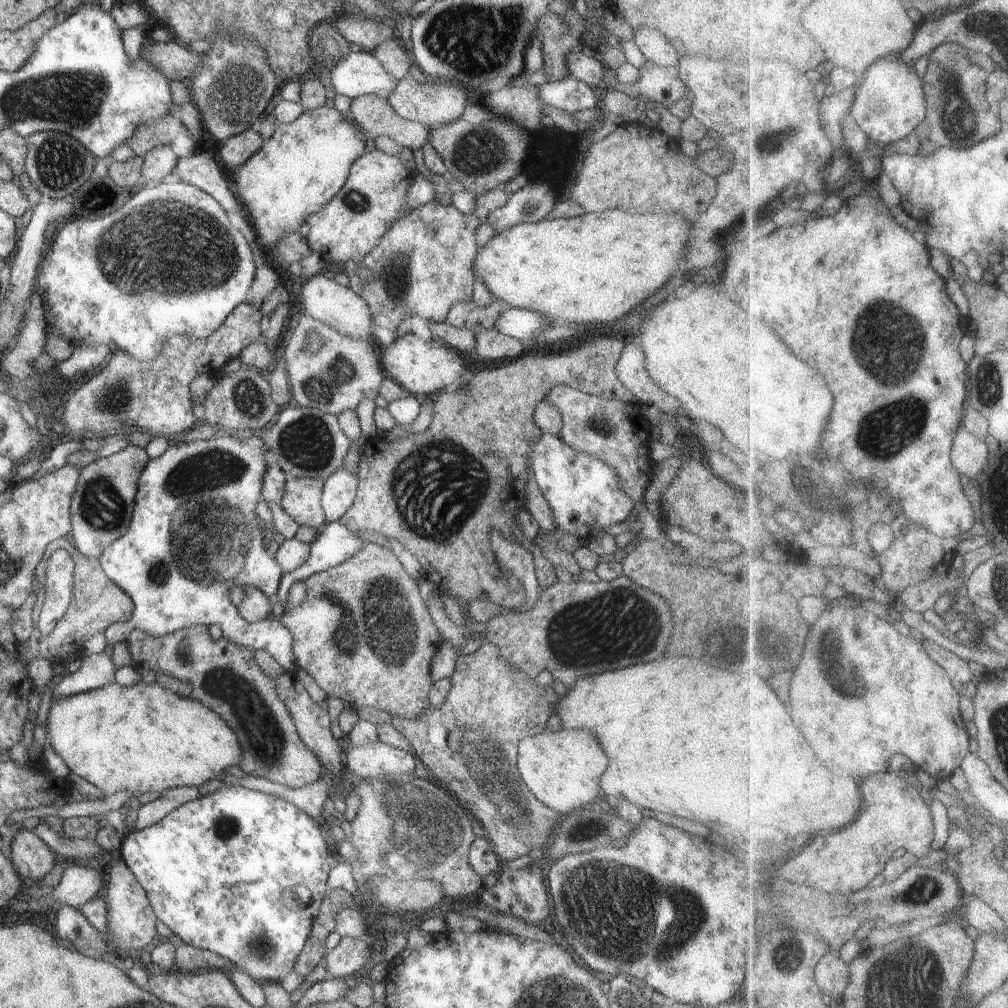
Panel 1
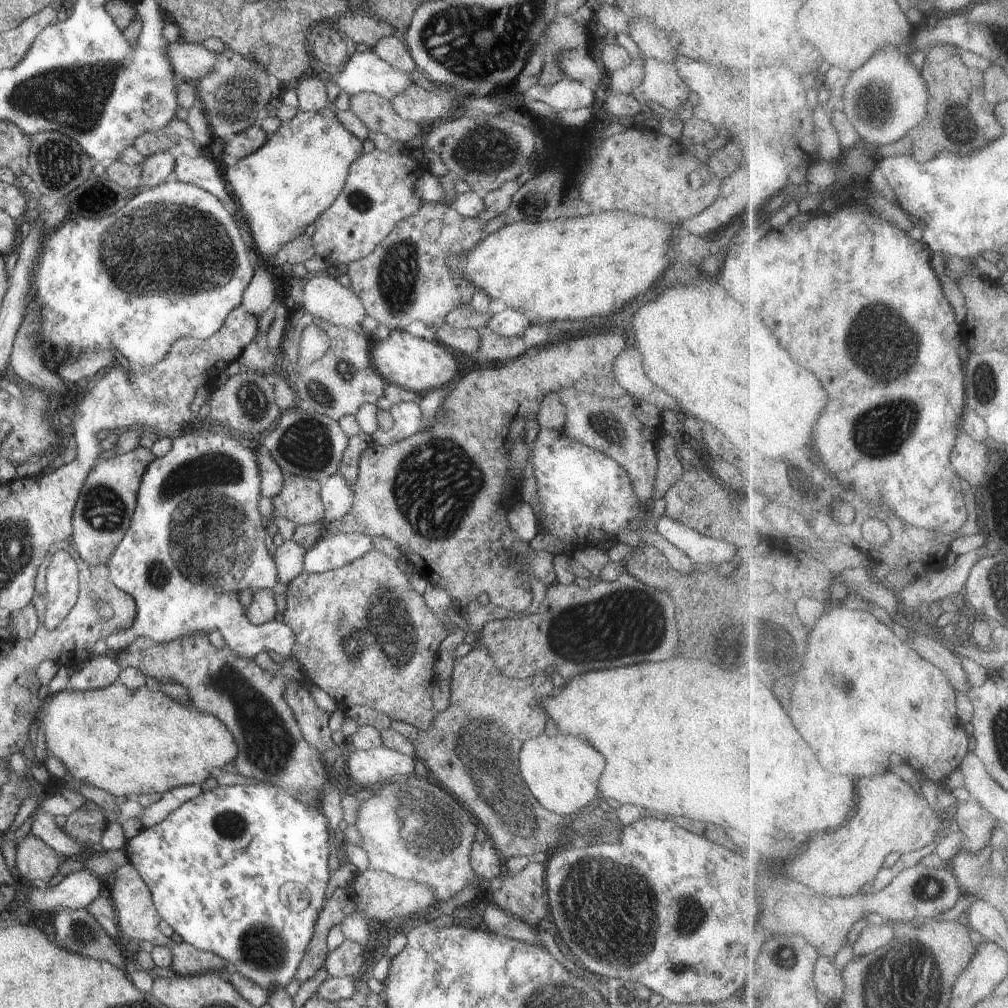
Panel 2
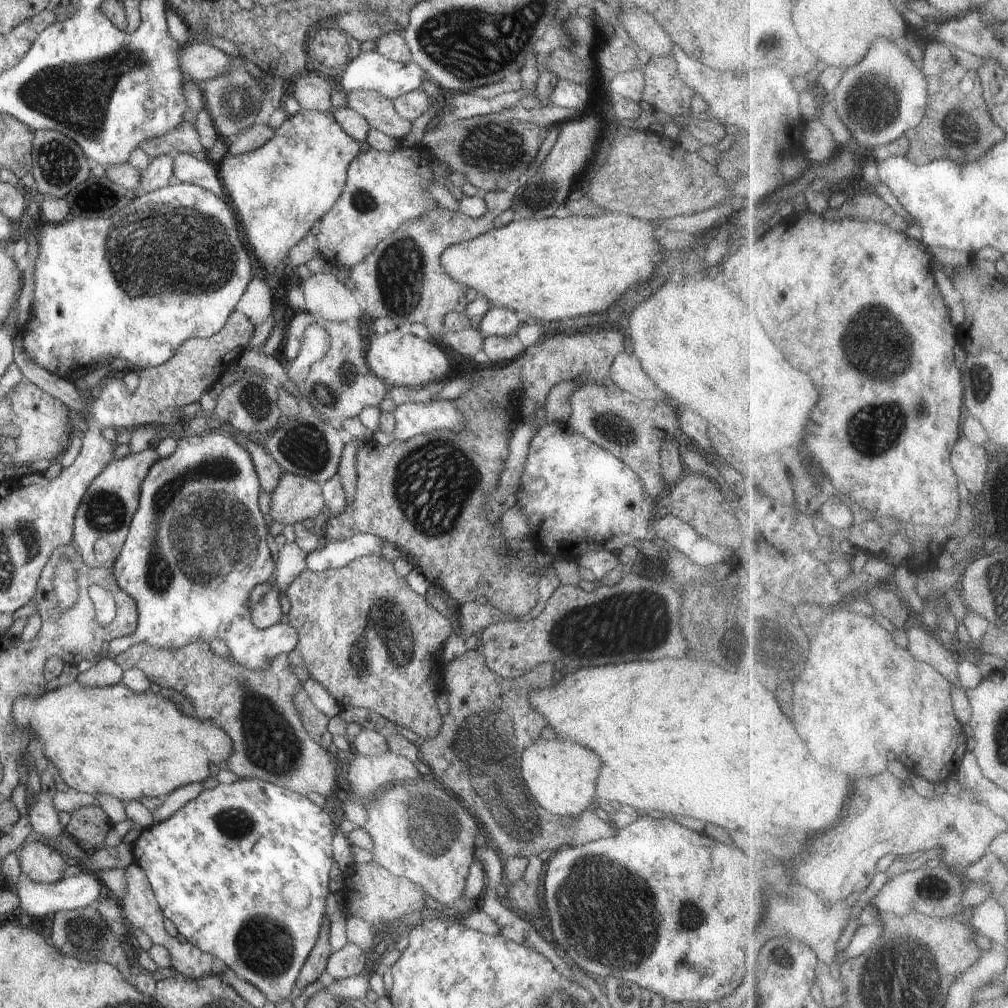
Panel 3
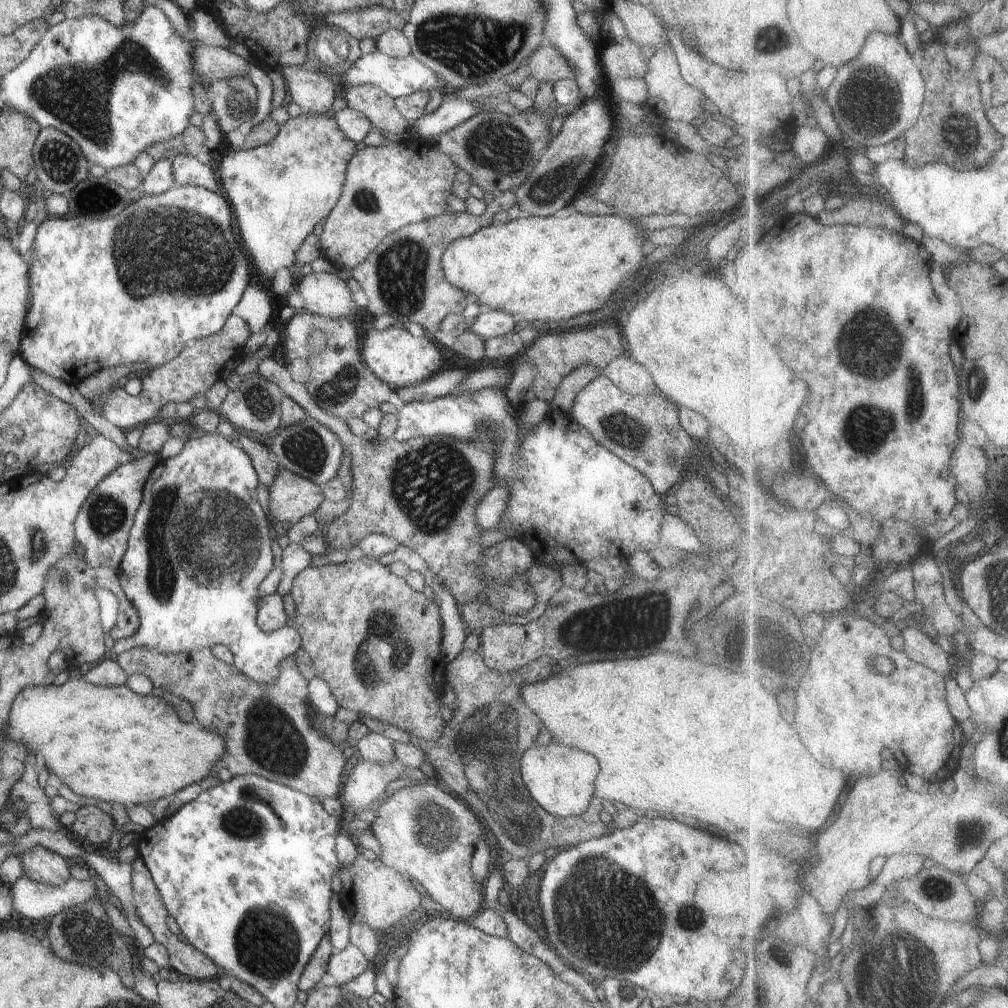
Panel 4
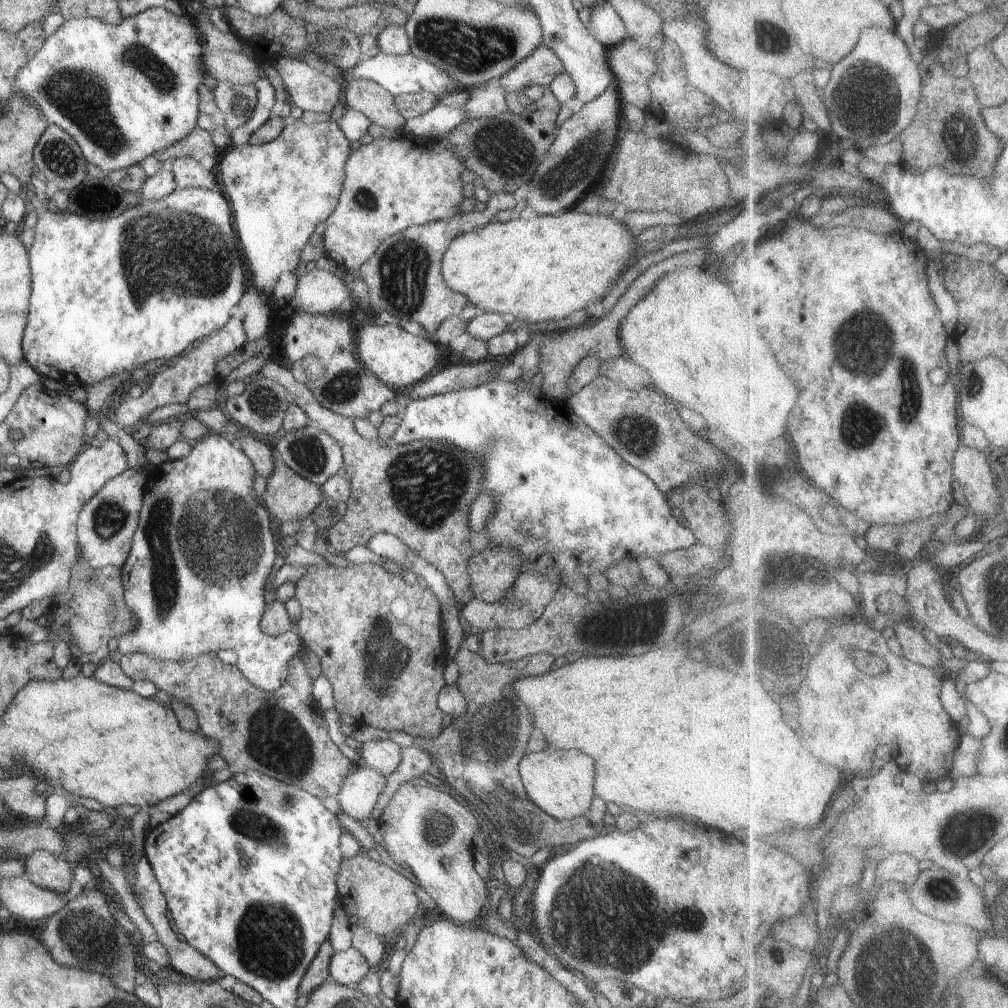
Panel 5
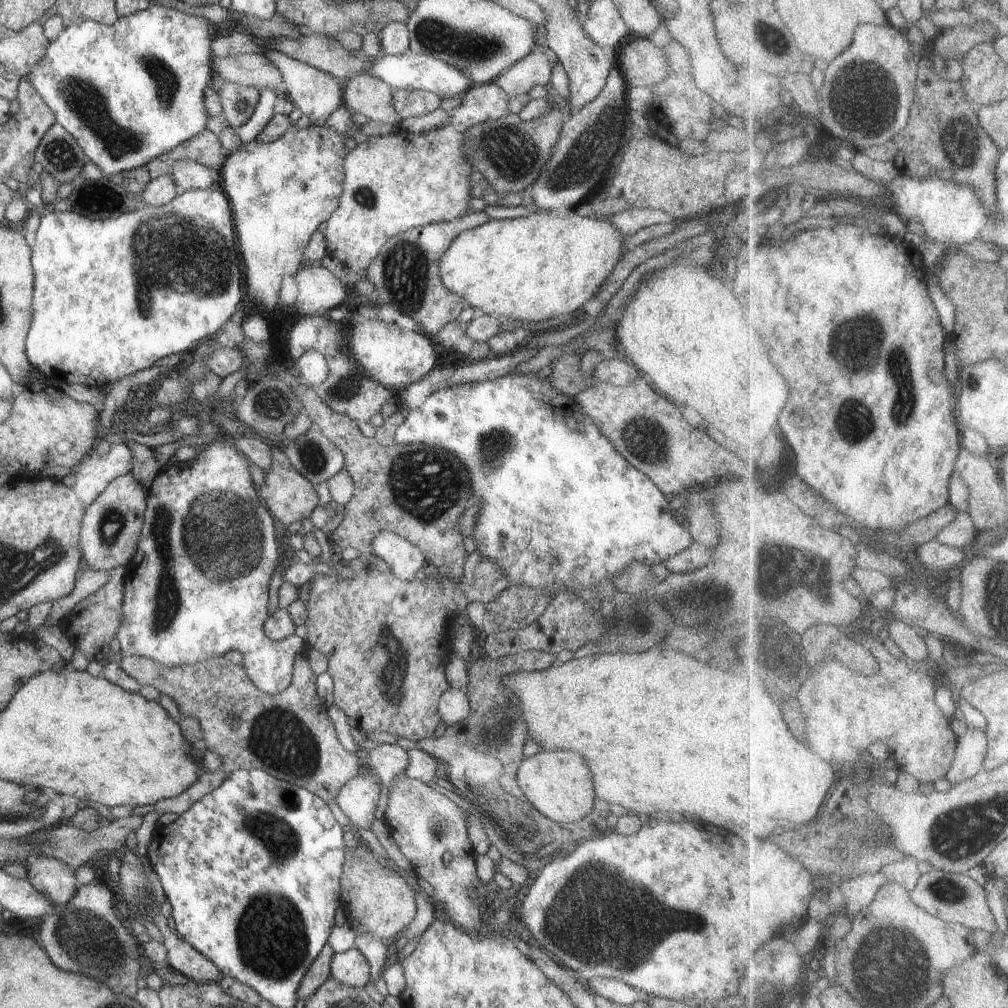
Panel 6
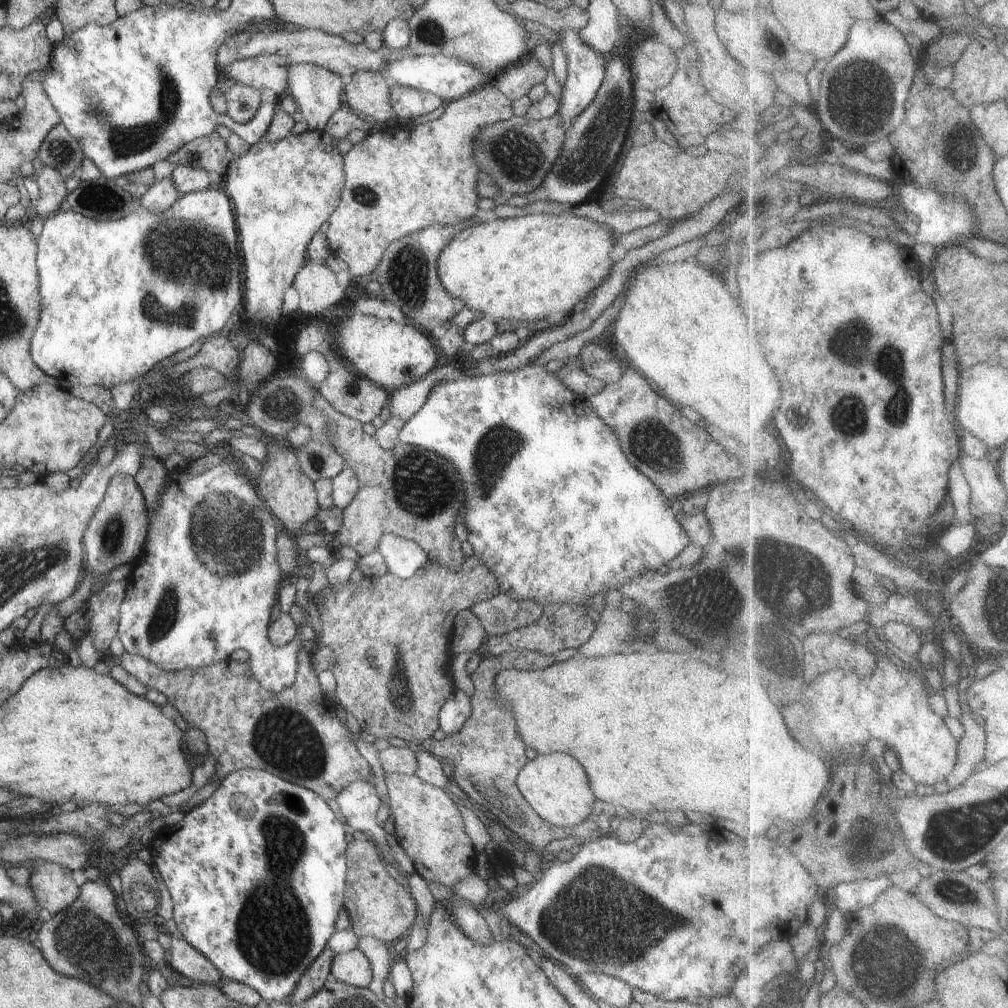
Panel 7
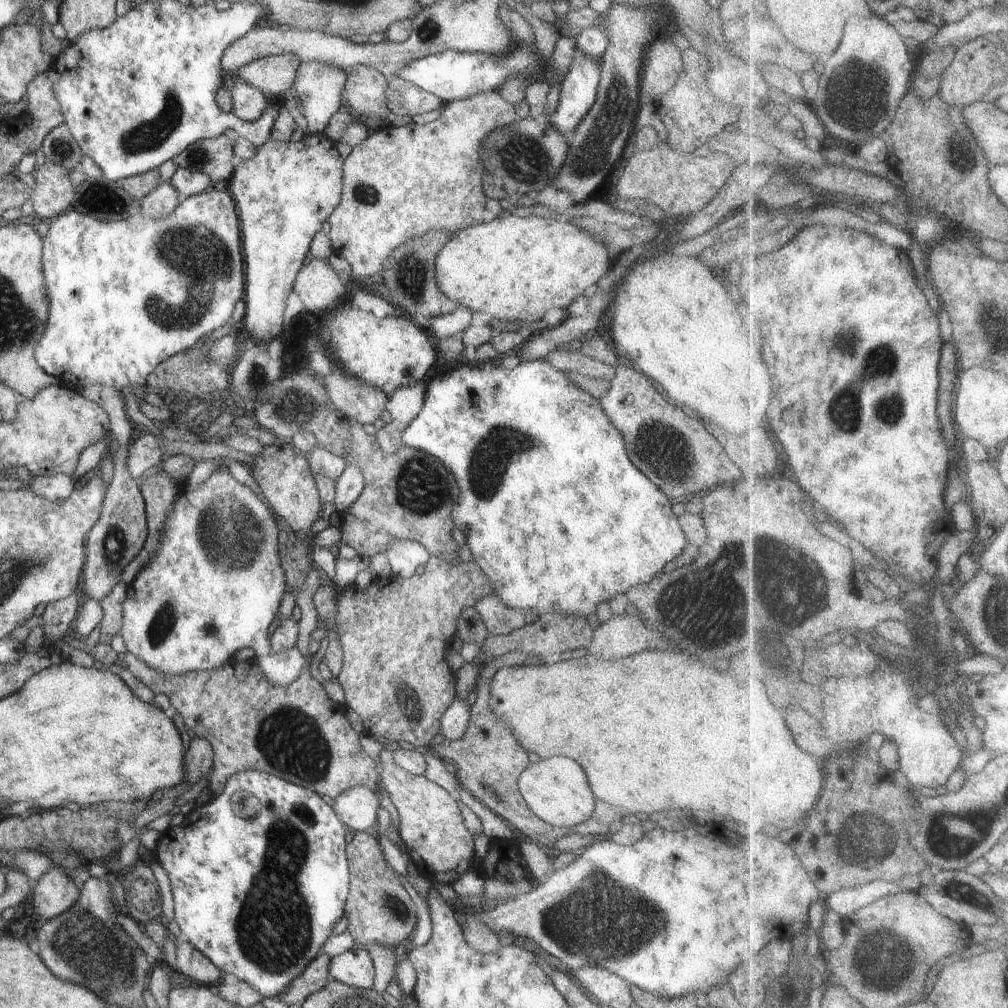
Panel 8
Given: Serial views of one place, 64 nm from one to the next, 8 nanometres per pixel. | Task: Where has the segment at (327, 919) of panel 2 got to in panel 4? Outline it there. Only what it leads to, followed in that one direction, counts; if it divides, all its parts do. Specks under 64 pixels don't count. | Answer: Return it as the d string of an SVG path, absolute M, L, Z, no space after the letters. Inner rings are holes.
M326 934L322 937L318 948L310 957L308 964L299 978L298 988L308 993L321 984L322 976L327 972L329 958L333 955L333 946L330 937Z

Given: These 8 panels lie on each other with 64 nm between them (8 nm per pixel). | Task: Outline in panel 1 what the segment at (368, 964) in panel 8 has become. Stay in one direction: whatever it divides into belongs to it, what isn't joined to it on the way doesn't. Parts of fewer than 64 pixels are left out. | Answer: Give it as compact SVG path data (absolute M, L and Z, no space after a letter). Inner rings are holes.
M342 937L332 950L325 953L324 967L329 978L348 979L370 962L372 954L373 949L365 940Z

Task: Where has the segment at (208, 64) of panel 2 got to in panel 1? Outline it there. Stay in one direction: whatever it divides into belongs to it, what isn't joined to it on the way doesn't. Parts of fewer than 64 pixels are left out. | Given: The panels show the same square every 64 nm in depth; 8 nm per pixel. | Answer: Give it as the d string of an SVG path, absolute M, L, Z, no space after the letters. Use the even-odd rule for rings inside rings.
M177 40L142 43L141 53L171 81L192 80L203 63L203 56Z

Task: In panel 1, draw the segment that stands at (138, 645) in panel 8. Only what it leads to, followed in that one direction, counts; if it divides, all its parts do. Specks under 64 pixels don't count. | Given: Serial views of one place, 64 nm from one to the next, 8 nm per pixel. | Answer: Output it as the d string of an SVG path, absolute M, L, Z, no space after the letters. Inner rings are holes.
M228 433L224 436L220 436L220 438L213 436L207 440L197 439L178 441L177 444L170 445L166 449L166 452L162 453L162 456L150 459L150 462L146 464L144 470L141 472L137 484L133 515L126 534L112 544L109 544L98 559L101 562L101 567L106 573L106 576L112 583L114 582L114 584L120 586L128 596L131 596L133 602L133 613L130 618L128 618L125 623L111 624L103 632L107 644L114 644L114 646L118 644L126 644L131 632L136 630L146 632L147 635L158 637L172 634L177 630L188 628L189 626L202 625L203 627L208 628L211 624L218 624L218 626L221 626L223 637L228 639L231 643L237 644L239 647L251 650L252 652L262 648L262 650L268 652L270 656L273 656L276 662L278 662L286 672L294 675L296 674L298 666L293 655L293 636L290 629L286 628L280 620L271 621L264 619L251 623L241 615L238 607L230 601L229 592L230 588L233 586L252 585L253 587L262 589L264 592L268 592L268 590L278 590L281 579L283 578L281 566L277 563L275 557L268 552L266 546L264 546L262 524L260 524L260 520L258 520L259 517L255 513L256 504L263 499L263 476L269 461L271 461L271 458L266 446L264 445L262 433L245 436Z

